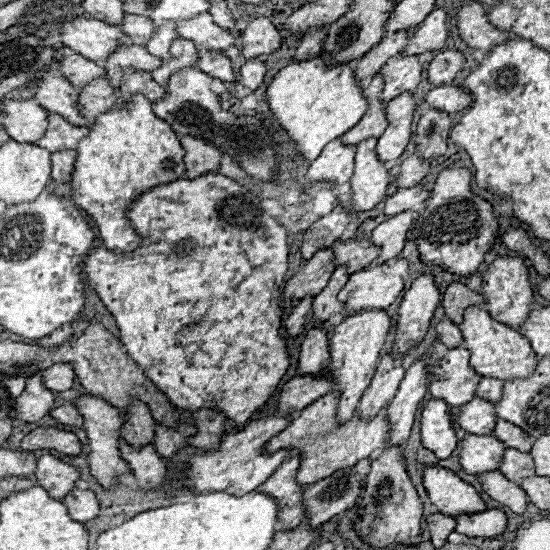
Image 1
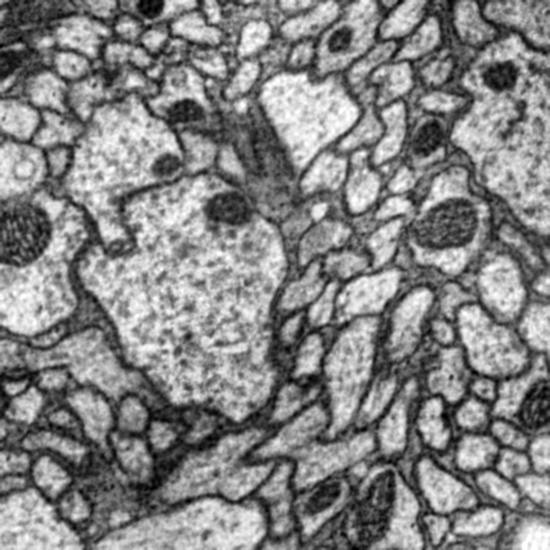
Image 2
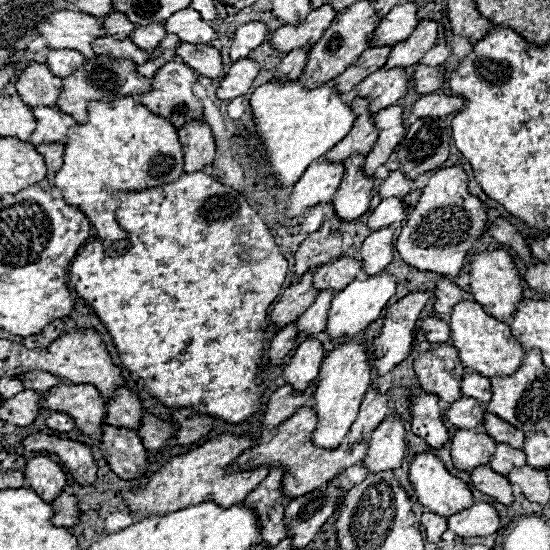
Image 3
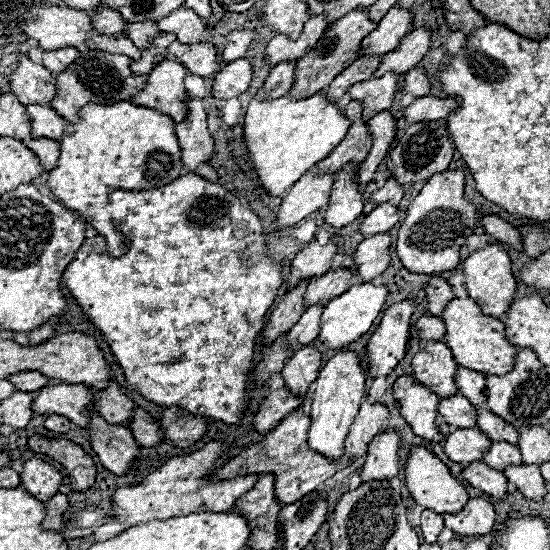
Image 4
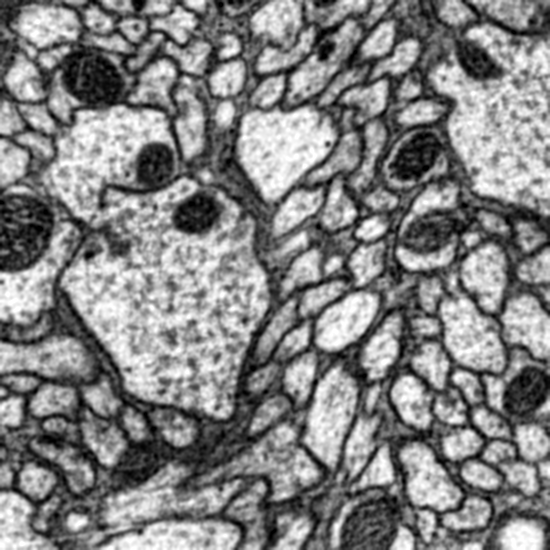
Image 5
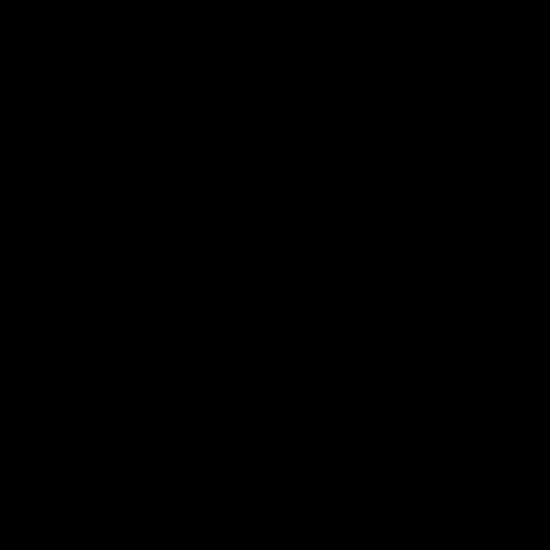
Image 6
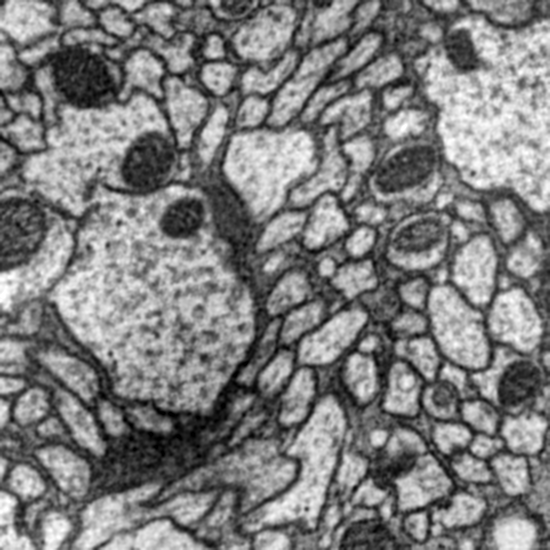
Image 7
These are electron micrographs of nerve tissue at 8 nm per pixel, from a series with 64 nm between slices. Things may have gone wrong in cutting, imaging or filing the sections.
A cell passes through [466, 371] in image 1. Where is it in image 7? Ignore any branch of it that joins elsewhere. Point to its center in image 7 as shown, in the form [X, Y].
[423, 353]

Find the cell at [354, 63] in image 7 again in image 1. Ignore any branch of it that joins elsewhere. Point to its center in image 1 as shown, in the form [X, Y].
[417, 6]

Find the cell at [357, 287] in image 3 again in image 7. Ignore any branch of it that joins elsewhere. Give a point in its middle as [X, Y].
[321, 348]

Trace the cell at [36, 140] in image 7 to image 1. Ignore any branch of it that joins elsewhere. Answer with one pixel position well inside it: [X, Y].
[64, 162]

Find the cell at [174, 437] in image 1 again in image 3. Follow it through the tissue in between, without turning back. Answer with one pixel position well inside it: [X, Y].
[155, 433]

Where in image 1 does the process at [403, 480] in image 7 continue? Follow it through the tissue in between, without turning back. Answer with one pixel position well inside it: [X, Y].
[452, 495]

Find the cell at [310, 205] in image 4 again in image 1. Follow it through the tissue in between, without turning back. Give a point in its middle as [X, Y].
[337, 163]

